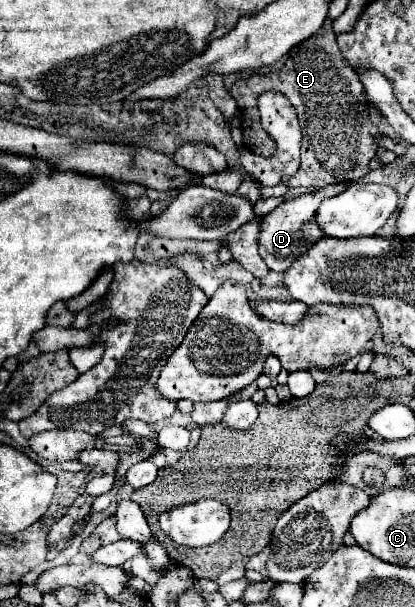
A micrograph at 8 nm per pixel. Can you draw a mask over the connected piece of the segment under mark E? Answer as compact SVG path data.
M325 19L315 35L293 47L287 53L287 61L279 71L239 79L229 91L239 105L245 147L261 157L271 157L269 137L261 129L257 117L257 97L265 91L277 91L289 97L289 101L297 109L299 123L303 127L301 167L295 175L283 176L281 183L292 188L319 189L341 181L355 183L371 171L369 161L377 153L373 139L379 137L379 131L369 121L369 109L357 73L341 57L331 19Z

